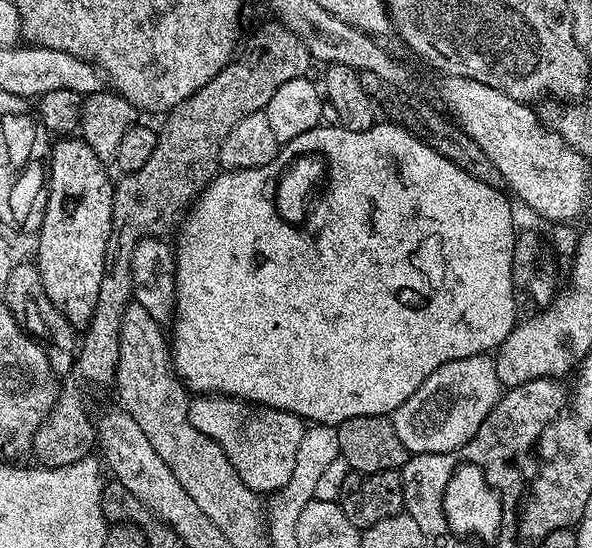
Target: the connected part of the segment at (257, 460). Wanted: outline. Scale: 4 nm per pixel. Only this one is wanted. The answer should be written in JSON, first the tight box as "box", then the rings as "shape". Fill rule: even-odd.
{"box":[188,393,306,493],"shape":[[[198,393],[188,405],[188,421],[192,421],[192,425],[204,433],[204,437],[212,437],[212,441],[216,441],[224,453],[228,453],[228,461],[232,461],[248,489],[273,493],[288,485],[292,469],[296,469],[296,452],[306,432],[300,416],[265,407],[262,403],[233,399],[230,395]]]}

